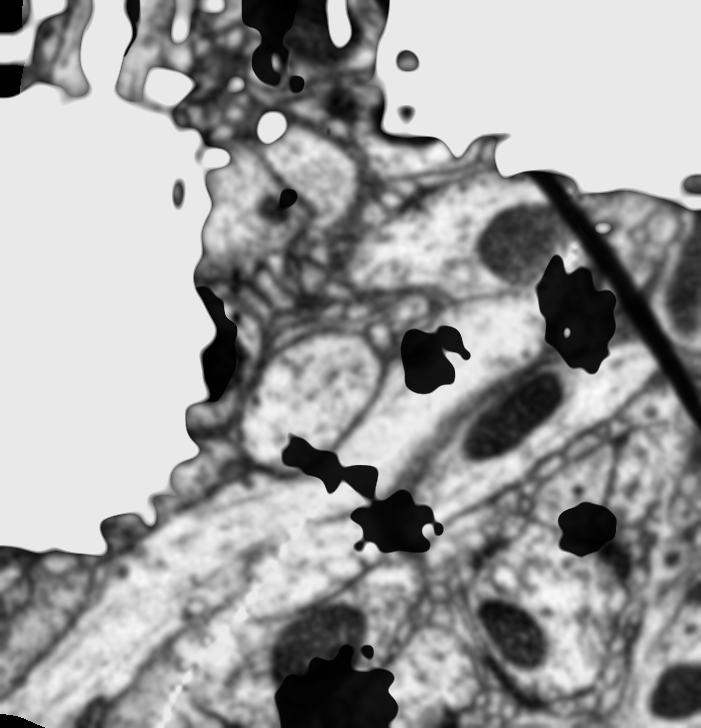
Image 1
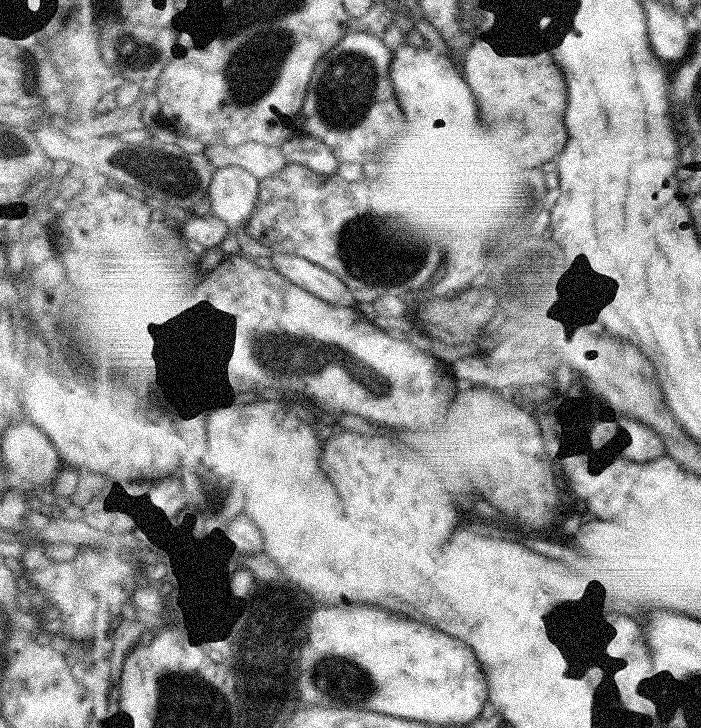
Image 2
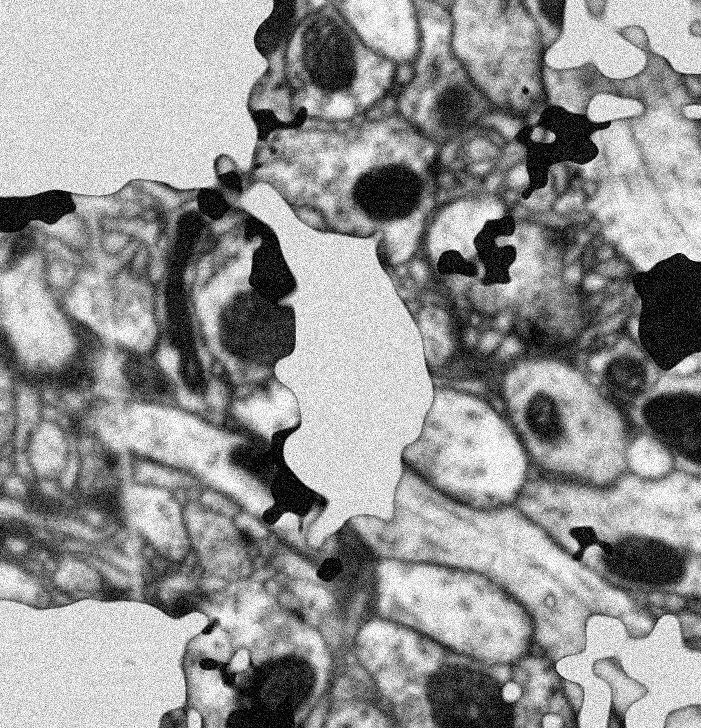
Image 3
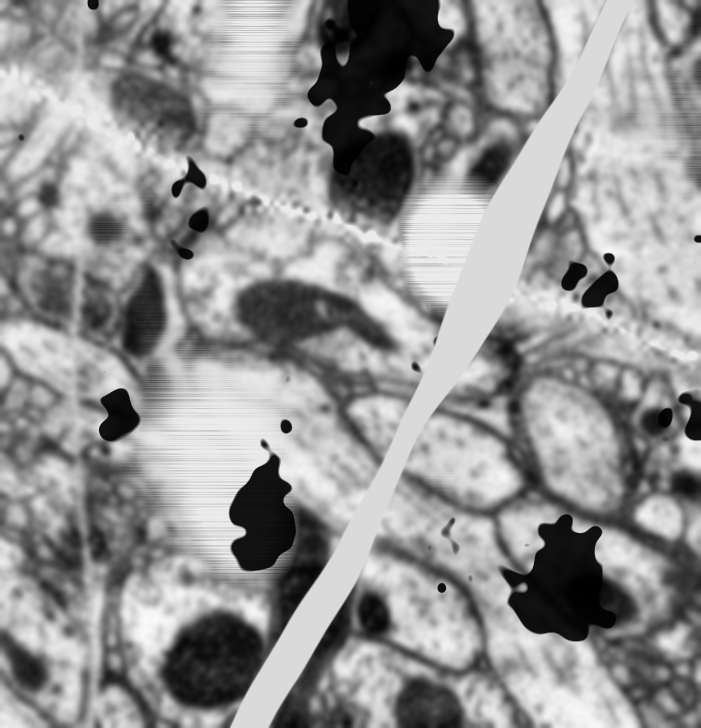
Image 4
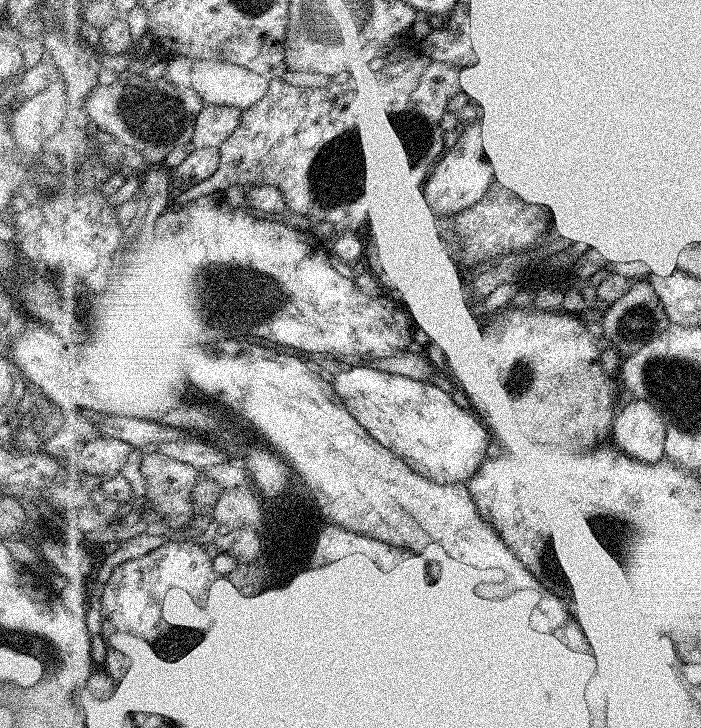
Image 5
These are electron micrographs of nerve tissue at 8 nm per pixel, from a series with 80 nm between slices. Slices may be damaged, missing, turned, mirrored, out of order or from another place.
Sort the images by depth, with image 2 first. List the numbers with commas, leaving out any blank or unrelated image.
2, 4, 5, 3, 1

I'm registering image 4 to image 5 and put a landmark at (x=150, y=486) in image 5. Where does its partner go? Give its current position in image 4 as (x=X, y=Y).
(x=150, y=493)

